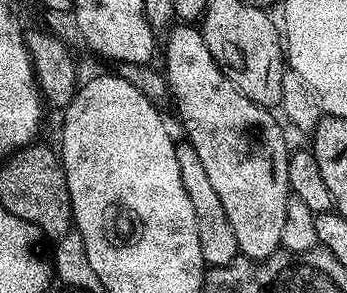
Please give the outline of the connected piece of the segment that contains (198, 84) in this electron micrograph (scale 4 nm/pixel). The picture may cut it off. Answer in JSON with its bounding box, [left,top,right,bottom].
[161,22,291,260]

